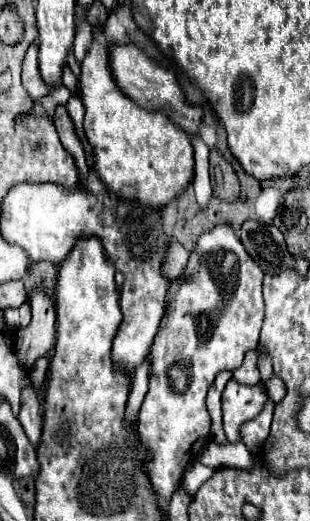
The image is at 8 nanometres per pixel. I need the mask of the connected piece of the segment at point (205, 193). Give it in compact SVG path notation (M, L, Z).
M191 135L191 143L195 147L195 179L193 179L193 189L197 195L197 203L203 211L207 211L213 191L209 185L209 147L201 139L201 135Z

